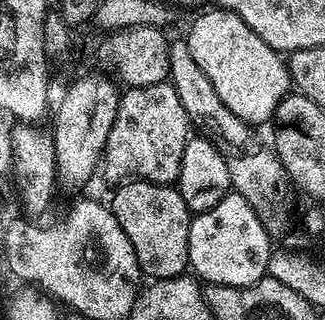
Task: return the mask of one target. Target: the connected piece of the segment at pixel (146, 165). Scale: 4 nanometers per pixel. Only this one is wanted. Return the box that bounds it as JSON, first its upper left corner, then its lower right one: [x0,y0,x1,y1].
[106,81,189,183]

